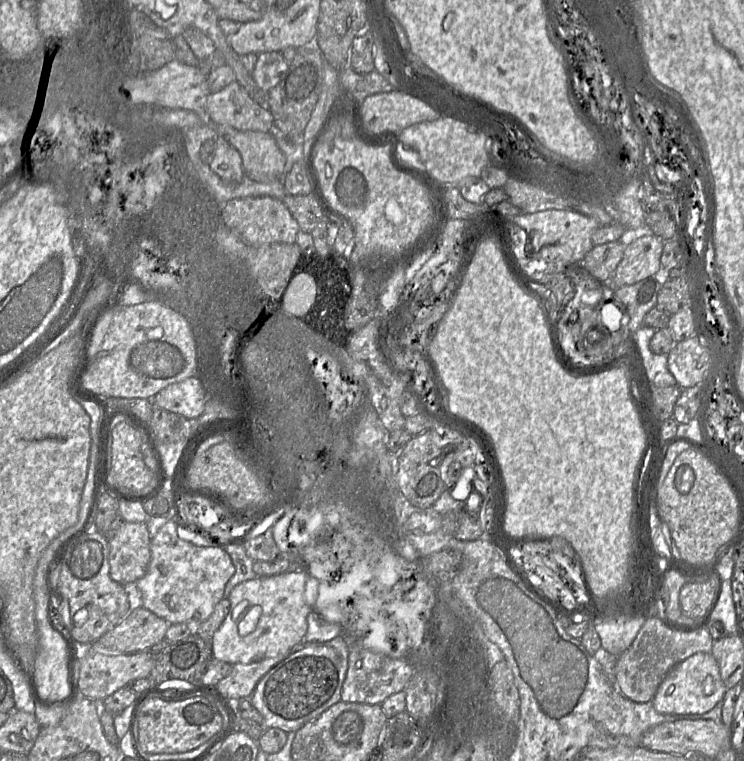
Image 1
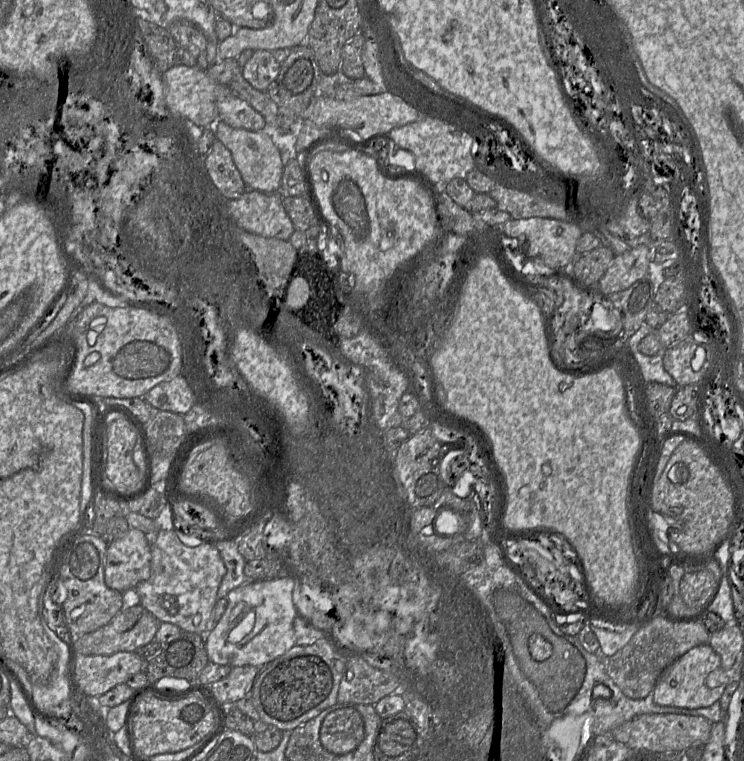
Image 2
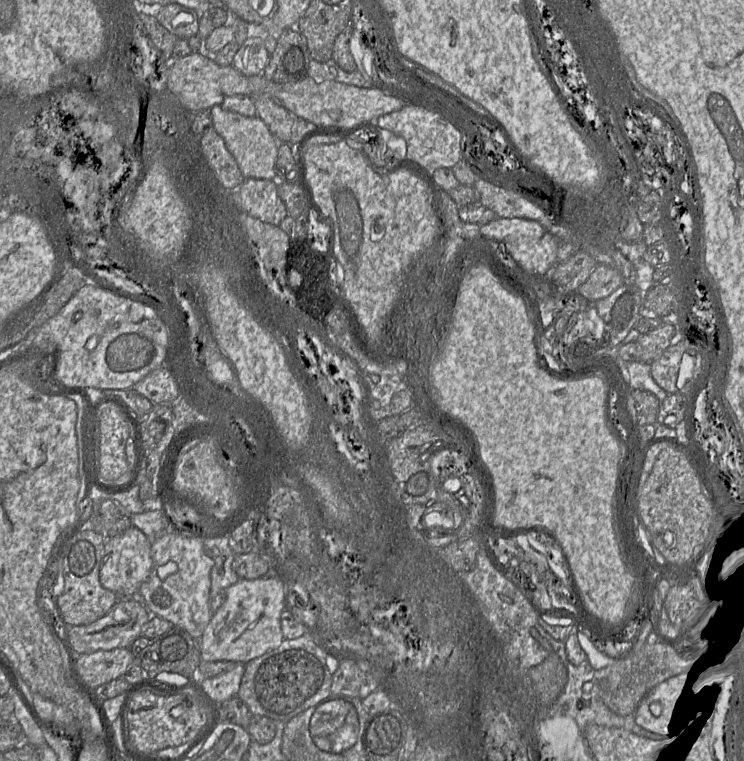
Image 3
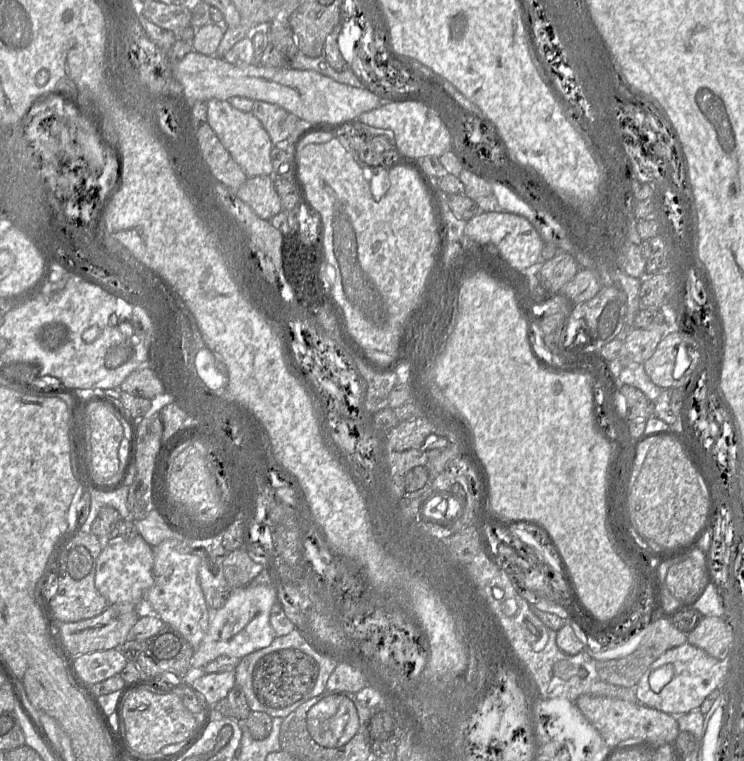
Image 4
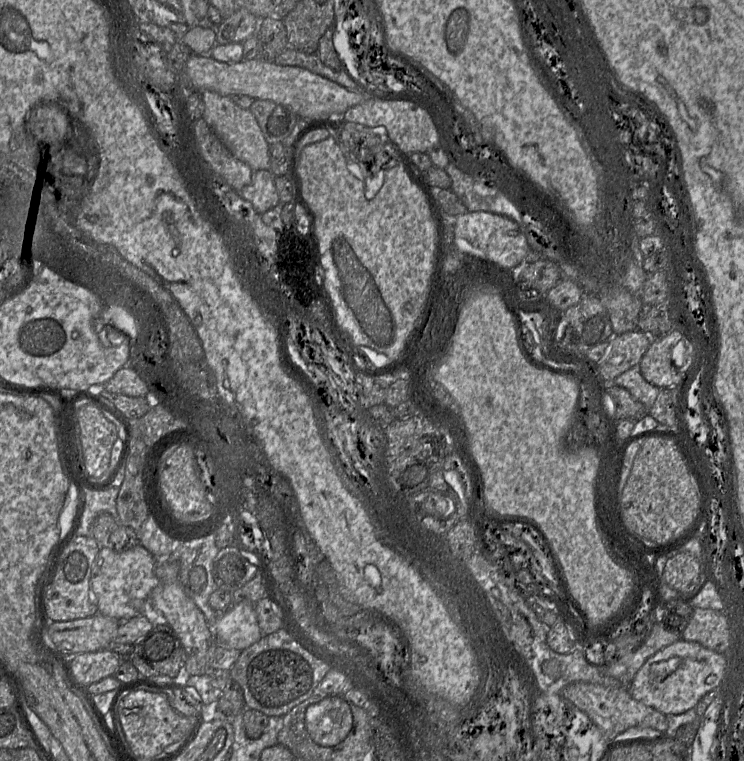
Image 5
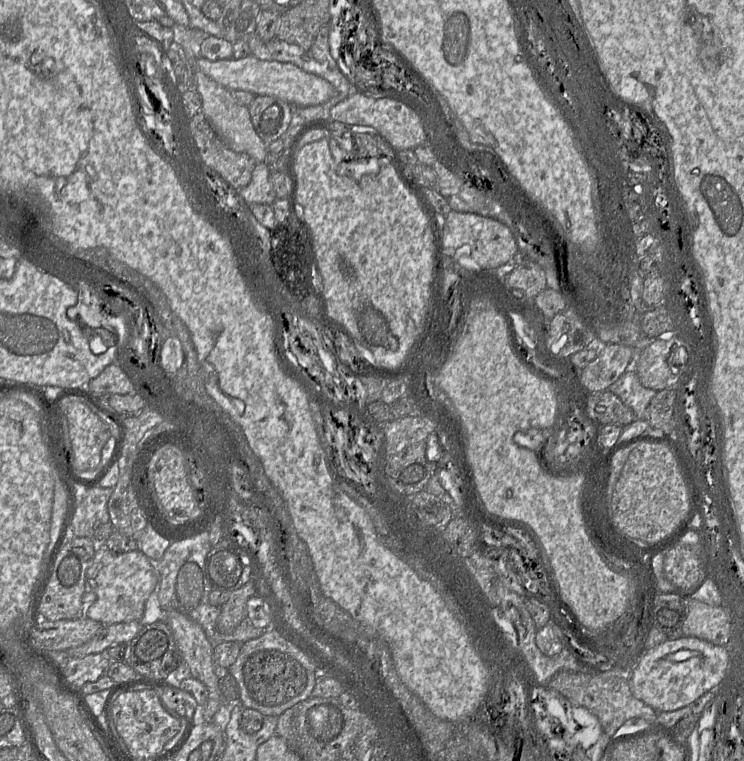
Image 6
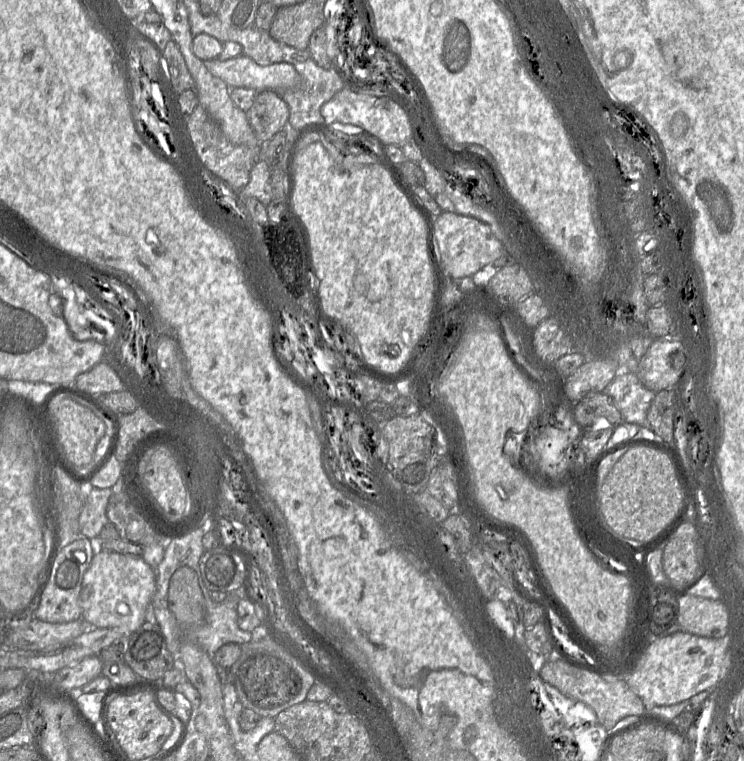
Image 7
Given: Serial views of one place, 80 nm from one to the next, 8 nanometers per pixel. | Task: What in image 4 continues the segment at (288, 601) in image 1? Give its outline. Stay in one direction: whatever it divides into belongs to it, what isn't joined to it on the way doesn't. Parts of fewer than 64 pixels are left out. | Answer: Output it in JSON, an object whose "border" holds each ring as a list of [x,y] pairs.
{"border":[[[247,585],[243,588],[231,589],[227,602],[217,611],[212,611],[208,630],[191,658],[191,667],[204,669],[211,661],[220,656],[243,658],[257,650],[268,647],[276,638],[270,625],[270,612],[277,603],[277,593],[273,585]]]}

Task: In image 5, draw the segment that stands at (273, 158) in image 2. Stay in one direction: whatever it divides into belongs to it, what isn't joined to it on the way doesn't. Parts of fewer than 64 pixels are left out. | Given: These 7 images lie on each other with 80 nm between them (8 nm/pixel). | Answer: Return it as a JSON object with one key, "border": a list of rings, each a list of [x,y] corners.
{"border":[[[199,91],[204,102],[203,119],[214,131],[228,150],[240,161],[248,164],[253,171],[269,170],[269,144],[263,136],[258,122],[250,109],[239,107],[231,97],[222,96],[216,92]]]}

